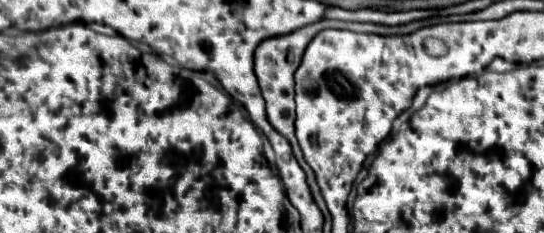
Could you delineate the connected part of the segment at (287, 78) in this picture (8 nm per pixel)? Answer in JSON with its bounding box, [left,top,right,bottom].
[255,19,431,159]

